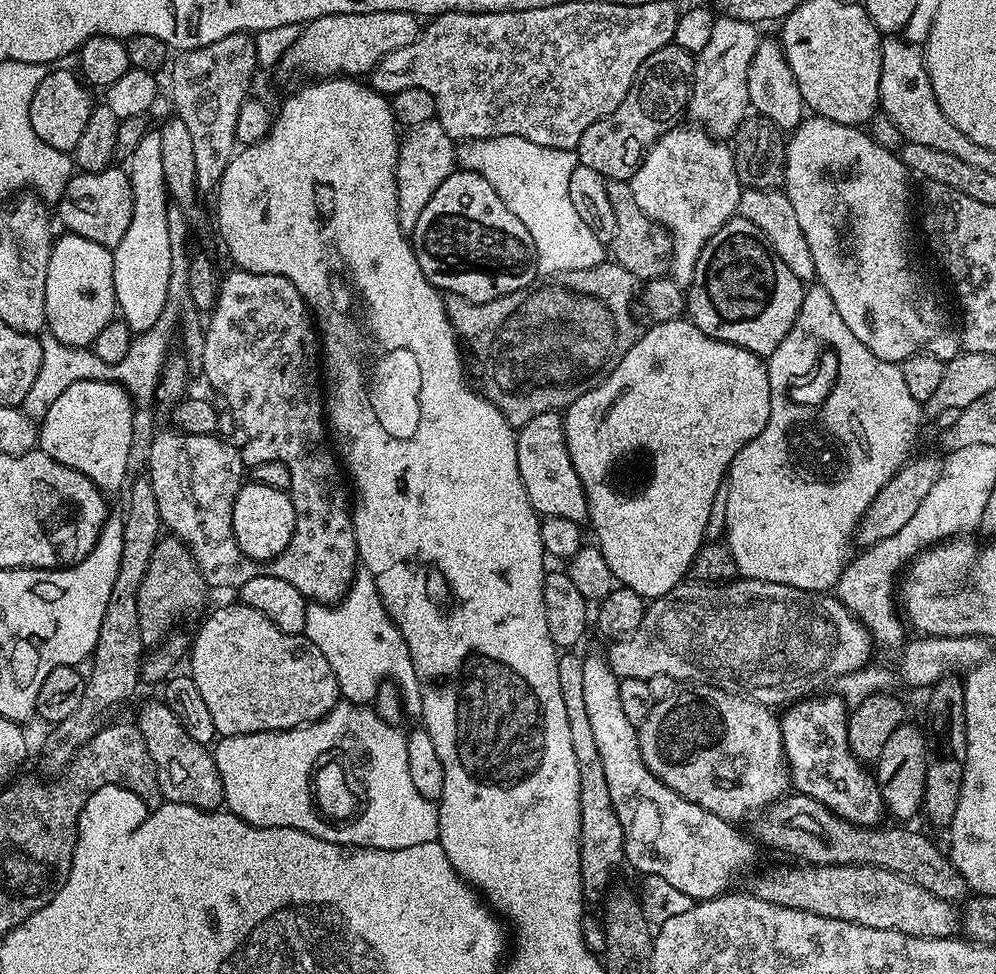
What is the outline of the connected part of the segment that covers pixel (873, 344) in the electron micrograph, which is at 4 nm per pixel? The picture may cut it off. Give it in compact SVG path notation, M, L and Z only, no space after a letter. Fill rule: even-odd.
M815 114L805 115L799 126L791 129L786 141L782 191L790 198L790 206L794 206L794 214L802 226L802 234L806 234L806 242L810 245L810 254L814 258L814 270L819 287L824 288L826 294L830 294L830 298L834 298L834 306L838 306L838 314L842 314L842 322L850 326L854 338L858 338L858 342L862 342L866 350L870 350L872 354L883 360L903 362L919 352L927 352L945 362L959 356L962 351L961 333L957 329L956 332L952 329L952 324L948 321L948 312L940 305L935 290L928 285L927 278L912 265L912 260L908 257L908 235L912 232L912 204L908 201L910 173L907 166L900 161L899 155L878 146L878 142L871 140L863 127L834 122L830 118Z

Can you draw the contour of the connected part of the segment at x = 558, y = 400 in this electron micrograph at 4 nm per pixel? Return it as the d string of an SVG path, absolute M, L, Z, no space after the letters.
M605 262L586 270L554 272L544 279L531 288L523 288L490 302L475 304L461 296L444 296L448 321L466 357L467 375L474 381L480 395L485 396L516 430L538 414L567 410L574 401L582 398L582 394L597 388L618 362L626 358L642 335L642 327L632 313L632 304L634 308L638 296L638 281L620 264Z

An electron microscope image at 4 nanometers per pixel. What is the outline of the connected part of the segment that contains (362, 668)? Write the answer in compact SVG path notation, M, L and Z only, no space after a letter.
M357 571L348 592L339 603L331 606L309 603L303 635L314 642L318 650L322 650L326 662L330 662L330 670L334 670L334 678L343 699L352 704L368 704L375 701L381 683L389 680L396 685L403 707L407 711L409 708L412 714L419 713L420 687L410 650L398 626L388 617L369 572Z

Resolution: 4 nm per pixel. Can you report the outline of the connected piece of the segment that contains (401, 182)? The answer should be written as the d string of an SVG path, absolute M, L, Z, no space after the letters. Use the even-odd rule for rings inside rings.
M437 119L409 128L403 133L397 145L396 156L396 217L406 234L410 234L418 224L419 215L434 196L434 191L456 170L457 162L456 142L450 138Z

